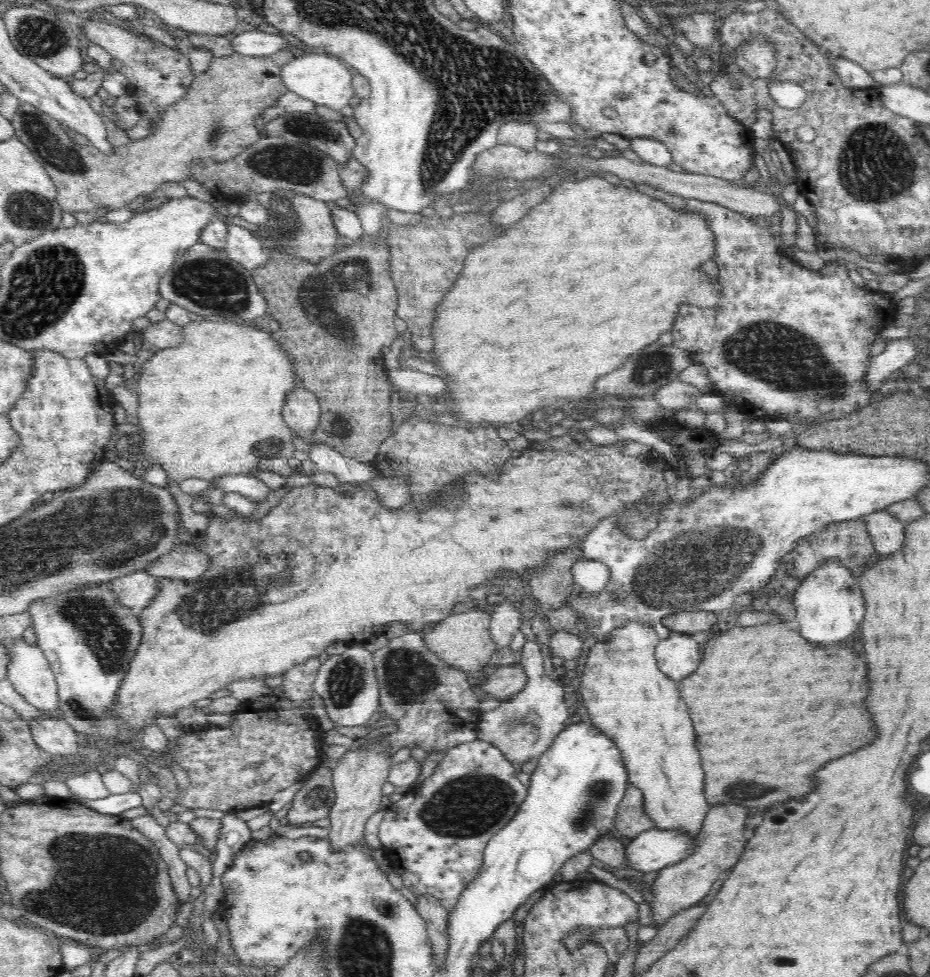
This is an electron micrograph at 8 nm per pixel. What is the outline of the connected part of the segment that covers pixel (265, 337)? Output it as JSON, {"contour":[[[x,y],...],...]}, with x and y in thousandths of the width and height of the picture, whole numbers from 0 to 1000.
{"contour":[[[217,327],[216,329],[204,329],[196,336],[197,350],[186,356],[171,357],[159,369],[154,371],[154,378],[151,379],[152,383],[146,385],[149,416],[144,428],[153,439],[153,444],[151,444],[151,471],[160,478],[171,475],[178,482],[180,487],[190,494],[201,489],[226,491],[243,486],[269,485],[280,481],[295,482],[310,488],[313,485],[310,471],[316,465],[316,458],[313,453],[316,442],[305,431],[303,416],[308,412],[309,404],[318,398],[317,377],[315,377],[316,372],[311,366],[311,362],[302,357],[300,351],[296,350],[297,347],[291,342],[275,336],[275,334],[266,334],[263,331],[254,332],[238,327],[231,327],[230,329]]]}

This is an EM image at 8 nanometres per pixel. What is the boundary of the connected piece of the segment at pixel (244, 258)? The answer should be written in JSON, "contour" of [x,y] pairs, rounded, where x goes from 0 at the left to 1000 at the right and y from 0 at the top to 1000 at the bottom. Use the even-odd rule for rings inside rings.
{"contour":[[[244,230],[244,261],[267,276],[284,272],[289,266],[282,243],[257,230]]]}

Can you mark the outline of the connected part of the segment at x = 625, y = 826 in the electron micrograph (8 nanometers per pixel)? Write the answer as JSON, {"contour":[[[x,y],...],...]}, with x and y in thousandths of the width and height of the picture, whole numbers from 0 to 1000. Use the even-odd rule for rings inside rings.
{"contour":[[[675,803],[671,815],[662,829],[662,841],[660,851],[663,855],[682,859],[686,854],[705,847],[703,840],[692,830],[692,818],[690,810],[682,803]]]}

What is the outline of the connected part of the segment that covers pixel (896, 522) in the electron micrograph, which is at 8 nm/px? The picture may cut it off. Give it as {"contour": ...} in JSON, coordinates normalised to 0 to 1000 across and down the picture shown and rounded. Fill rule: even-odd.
{"contour":[[[942,522],[925,530],[931,537],[944,568],[956,568],[970,561],[973,554],[973,536],[952,522]]]}

